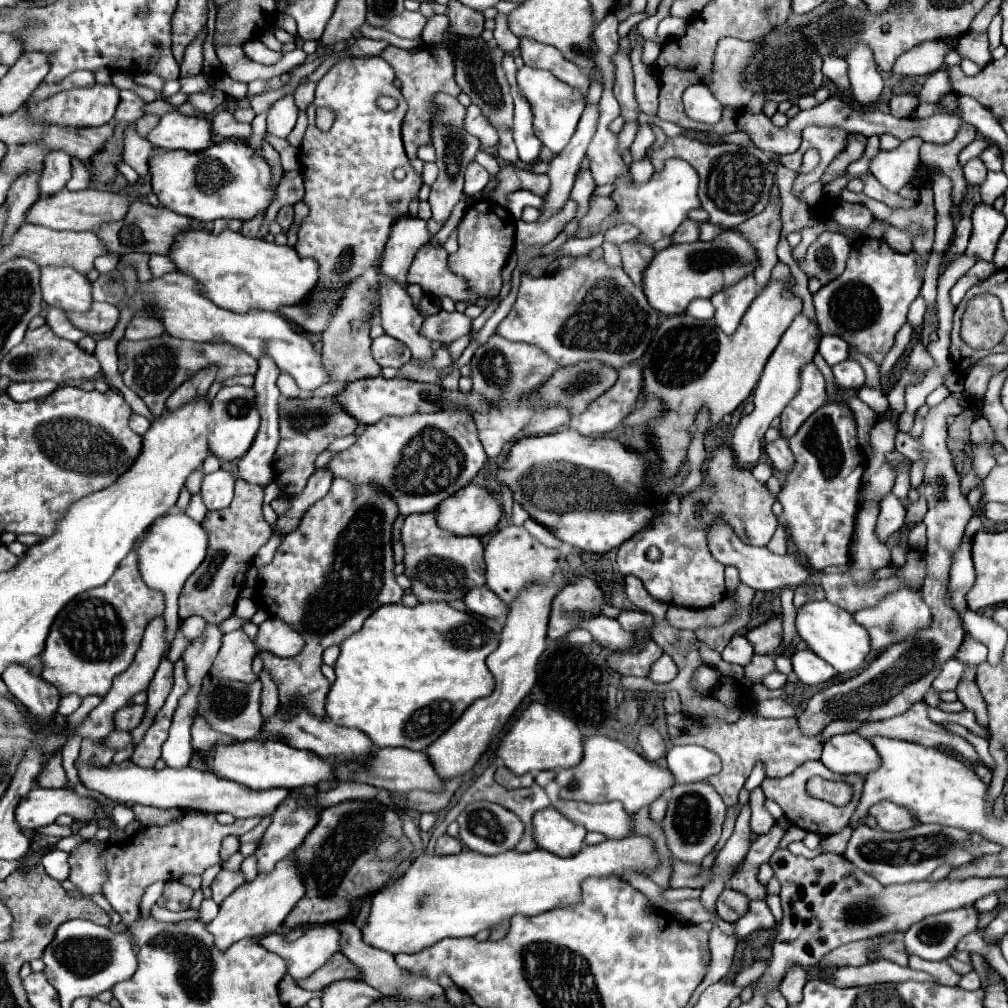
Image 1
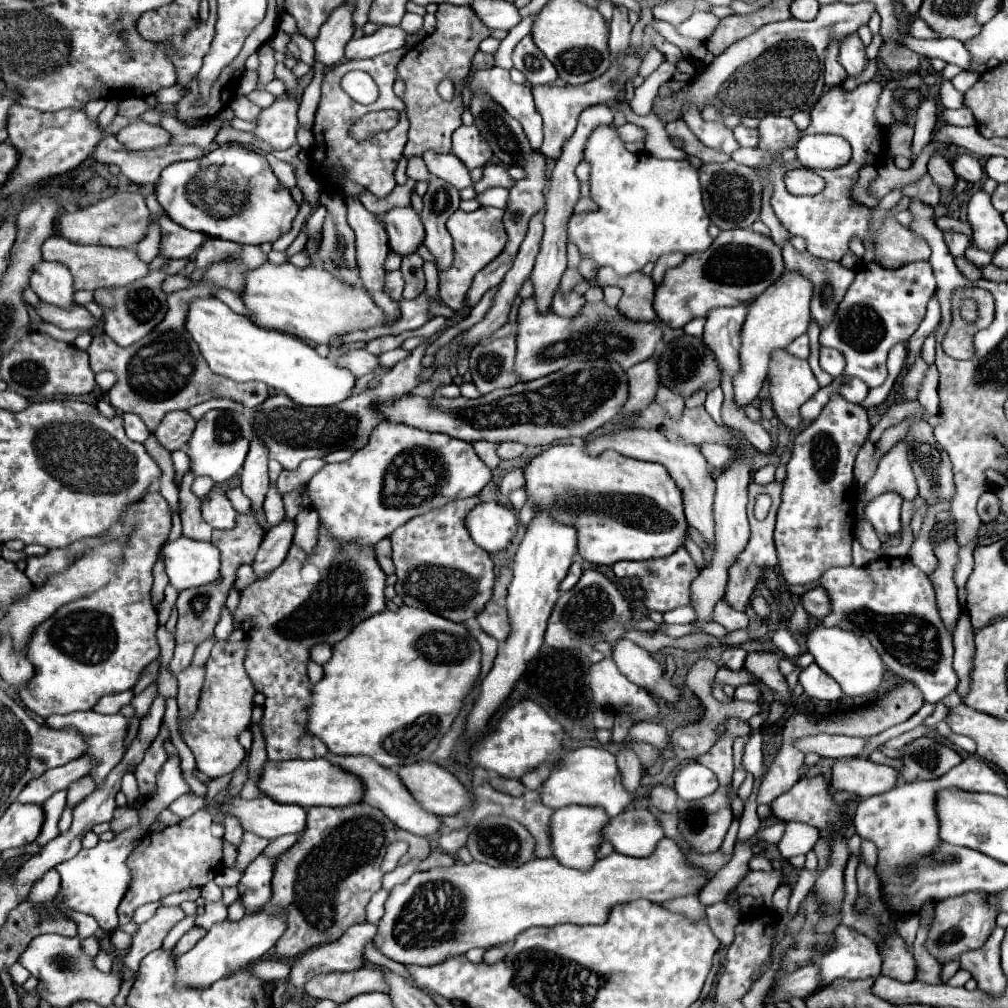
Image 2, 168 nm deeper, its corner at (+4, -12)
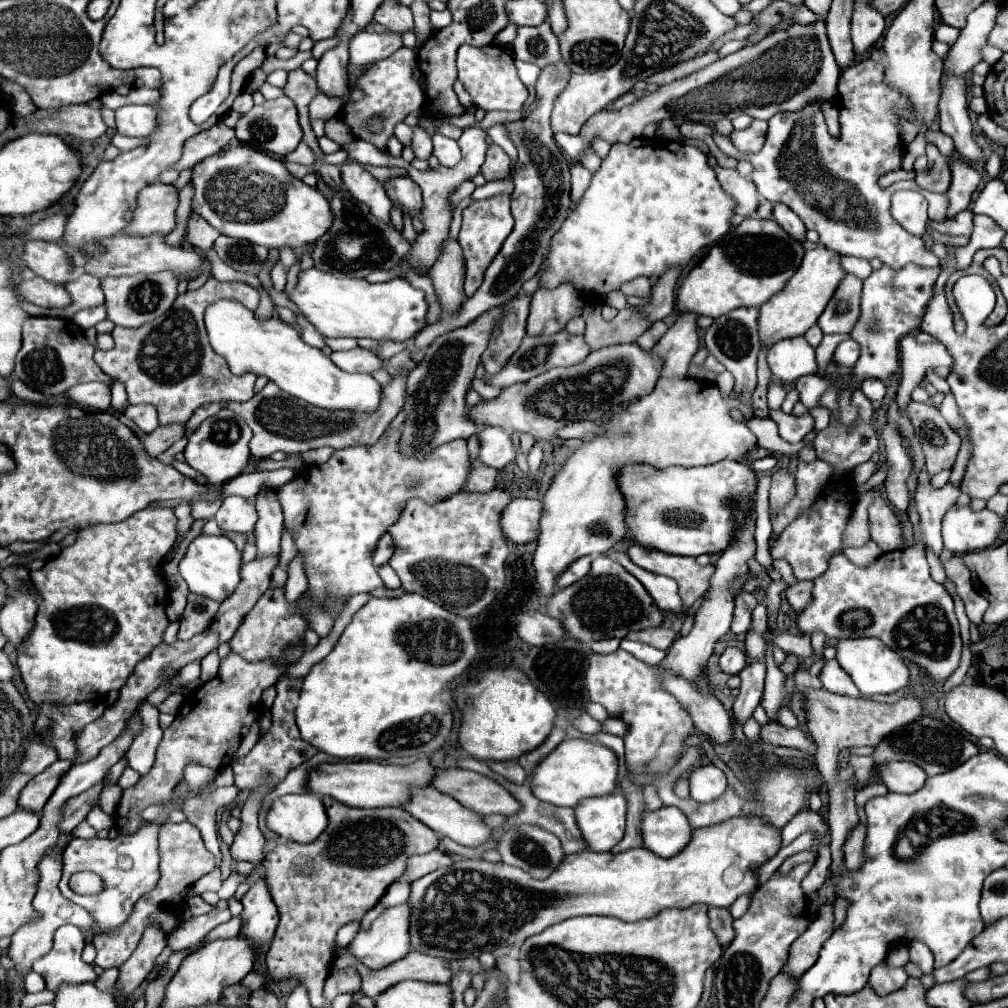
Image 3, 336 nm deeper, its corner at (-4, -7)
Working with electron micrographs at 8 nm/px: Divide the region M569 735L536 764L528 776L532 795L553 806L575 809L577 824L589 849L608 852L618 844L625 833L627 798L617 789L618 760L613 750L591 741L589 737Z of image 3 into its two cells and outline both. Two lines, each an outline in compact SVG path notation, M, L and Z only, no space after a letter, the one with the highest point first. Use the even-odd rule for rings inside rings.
M569 735L560 742L548 756L536 764L536 768L528 776L527 784L537 799L553 806L575 809L582 799L618 792L616 785L619 762L613 750L591 741L589 737L576 736L580 738L572 738L572 735Z
M618 791L611 795L582 799L575 806L575 816L589 849L608 852L624 836L627 798Z

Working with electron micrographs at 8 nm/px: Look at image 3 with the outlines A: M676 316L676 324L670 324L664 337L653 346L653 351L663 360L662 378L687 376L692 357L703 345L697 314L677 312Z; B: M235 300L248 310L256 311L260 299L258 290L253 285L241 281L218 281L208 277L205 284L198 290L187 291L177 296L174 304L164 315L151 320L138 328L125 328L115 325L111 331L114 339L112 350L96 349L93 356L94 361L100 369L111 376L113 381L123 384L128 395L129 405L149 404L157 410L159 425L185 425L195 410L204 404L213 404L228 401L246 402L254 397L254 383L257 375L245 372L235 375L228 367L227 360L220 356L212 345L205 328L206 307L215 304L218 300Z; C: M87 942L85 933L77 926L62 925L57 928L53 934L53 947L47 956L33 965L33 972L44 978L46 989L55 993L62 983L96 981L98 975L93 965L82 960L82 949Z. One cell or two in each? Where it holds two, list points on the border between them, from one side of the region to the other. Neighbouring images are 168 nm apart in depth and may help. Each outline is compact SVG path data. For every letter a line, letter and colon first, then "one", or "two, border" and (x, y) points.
A: one
B: one
C: one

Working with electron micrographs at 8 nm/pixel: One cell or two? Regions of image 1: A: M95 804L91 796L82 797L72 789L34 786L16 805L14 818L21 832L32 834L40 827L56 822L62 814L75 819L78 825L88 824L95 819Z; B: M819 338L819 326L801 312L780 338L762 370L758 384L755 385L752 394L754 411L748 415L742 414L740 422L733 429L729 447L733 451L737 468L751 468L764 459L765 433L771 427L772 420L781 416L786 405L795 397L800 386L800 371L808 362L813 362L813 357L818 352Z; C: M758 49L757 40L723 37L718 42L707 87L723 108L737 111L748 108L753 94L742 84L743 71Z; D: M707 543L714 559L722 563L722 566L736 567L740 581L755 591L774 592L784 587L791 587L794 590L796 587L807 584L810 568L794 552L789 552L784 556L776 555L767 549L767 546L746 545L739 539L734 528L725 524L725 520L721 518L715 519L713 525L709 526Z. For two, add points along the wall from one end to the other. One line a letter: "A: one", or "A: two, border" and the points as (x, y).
A: one
B: one
C: one
D: one

